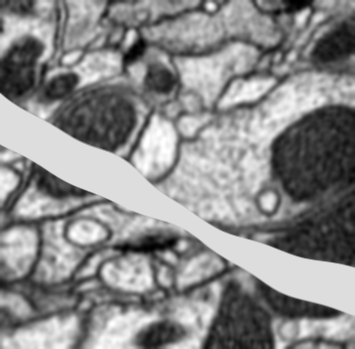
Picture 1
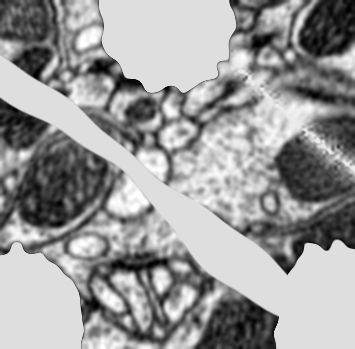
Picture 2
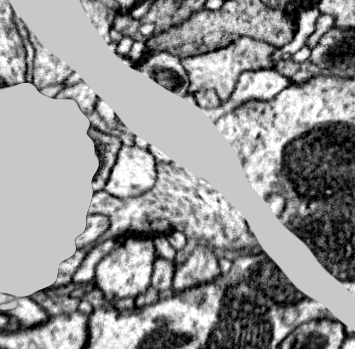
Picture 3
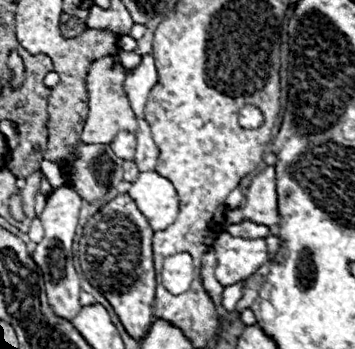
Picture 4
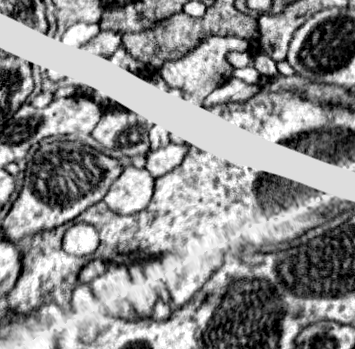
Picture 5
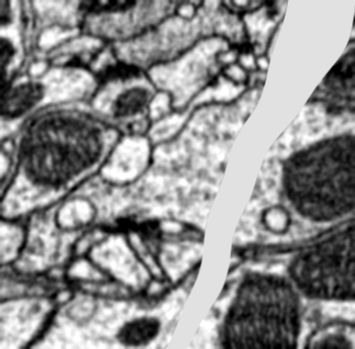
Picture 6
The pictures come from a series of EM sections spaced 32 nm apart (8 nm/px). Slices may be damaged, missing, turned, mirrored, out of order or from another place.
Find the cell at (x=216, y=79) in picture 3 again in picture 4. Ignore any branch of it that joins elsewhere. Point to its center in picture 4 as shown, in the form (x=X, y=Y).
(x=109, y=112)

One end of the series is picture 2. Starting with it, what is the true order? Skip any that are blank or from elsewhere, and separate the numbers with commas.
2, 5, 6, 4, 1, 3

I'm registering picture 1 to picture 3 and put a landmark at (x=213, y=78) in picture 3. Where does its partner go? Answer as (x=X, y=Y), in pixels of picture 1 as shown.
(x=202, y=85)

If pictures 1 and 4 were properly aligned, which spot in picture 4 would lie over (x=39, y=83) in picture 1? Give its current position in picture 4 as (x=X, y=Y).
(x=42, y=270)

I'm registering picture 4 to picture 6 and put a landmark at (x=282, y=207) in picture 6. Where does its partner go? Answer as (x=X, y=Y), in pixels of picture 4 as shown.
(x=241, y=109)

